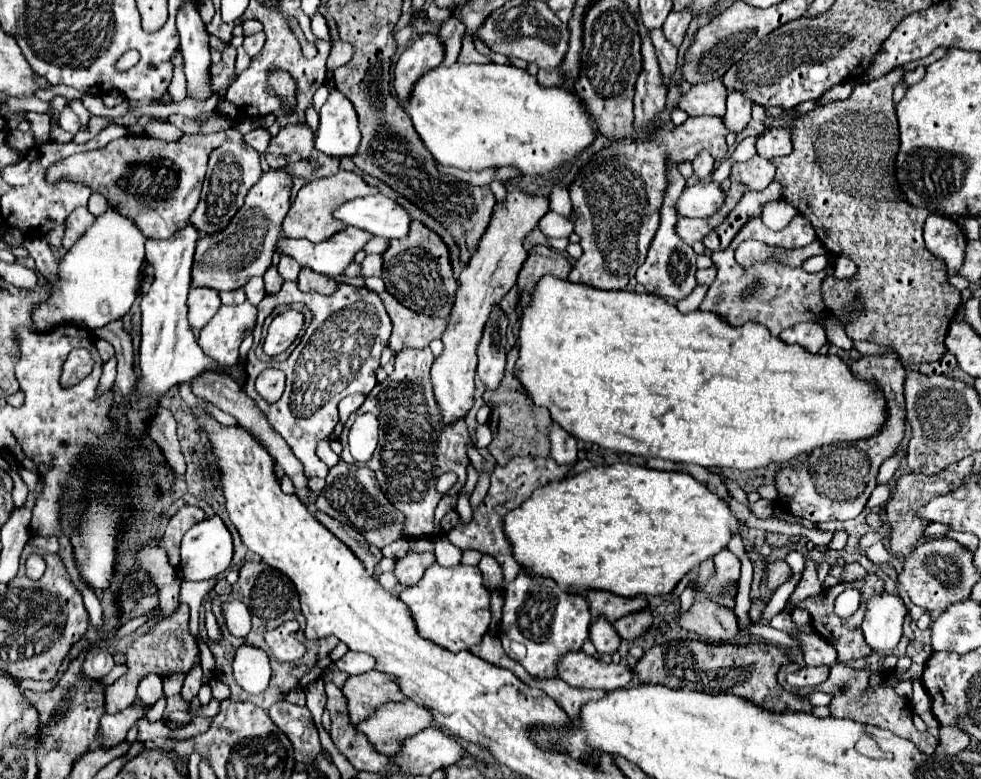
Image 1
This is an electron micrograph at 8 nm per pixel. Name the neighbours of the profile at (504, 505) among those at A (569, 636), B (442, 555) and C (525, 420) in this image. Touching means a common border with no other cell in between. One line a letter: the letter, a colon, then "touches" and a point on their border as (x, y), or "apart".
A: touches (513, 579)
B: touches (453, 543)
C: touches (522, 456)

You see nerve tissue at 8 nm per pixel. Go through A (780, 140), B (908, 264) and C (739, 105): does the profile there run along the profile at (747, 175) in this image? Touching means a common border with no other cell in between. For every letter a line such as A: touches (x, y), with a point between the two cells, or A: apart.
A: touches (762, 157)
B: touches (774, 167)
C: apart

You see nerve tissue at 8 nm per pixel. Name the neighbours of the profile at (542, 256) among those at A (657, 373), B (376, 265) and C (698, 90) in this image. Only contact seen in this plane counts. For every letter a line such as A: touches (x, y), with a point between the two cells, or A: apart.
A: touches (532, 296)
B: apart
C: apart

